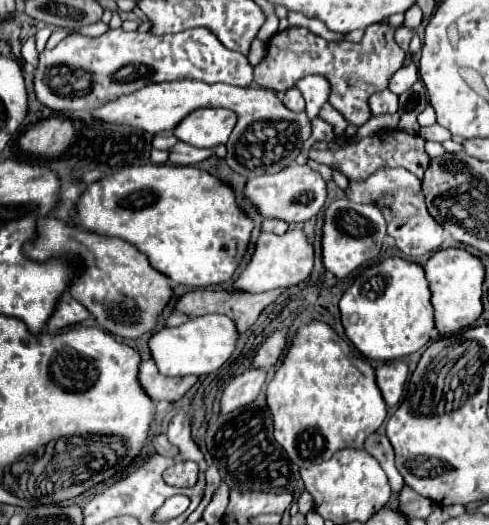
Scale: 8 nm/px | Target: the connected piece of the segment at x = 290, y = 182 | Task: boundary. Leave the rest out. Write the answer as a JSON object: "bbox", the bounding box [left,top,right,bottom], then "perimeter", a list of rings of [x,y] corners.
{"bbox":[243,164,327,224],"perimeter":[[[293,164],[271,176],[249,178],[243,188],[243,198],[253,202],[263,218],[277,218],[287,224],[297,224],[313,218],[323,208],[327,190],[325,190],[325,180],[321,178],[319,172],[311,170],[309,166]]]}

